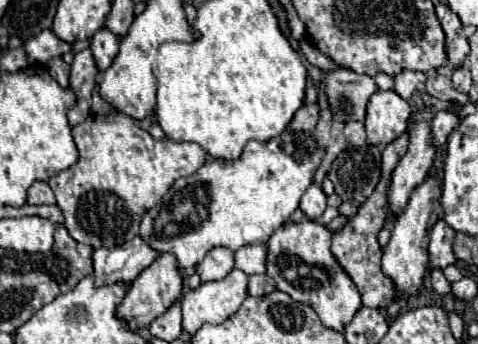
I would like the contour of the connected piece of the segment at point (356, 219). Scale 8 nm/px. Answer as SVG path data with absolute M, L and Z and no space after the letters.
M403 134L397 140L393 140L393 144L385 146L383 156L381 156L381 182L377 184L377 188L369 196L369 200L365 200L365 204L359 206L357 214L353 218L349 218L339 232L333 234L333 244L331 244L331 252L333 252L335 260L339 262L339 266L345 270L345 274L355 282L357 290L361 292L363 306L375 308L375 310L387 308L397 294L395 282L387 274L383 274L383 270L381 270L381 246L377 242L377 234L393 216L391 208L389 208L389 200L387 200L389 176L393 174L393 168L397 166L397 162L405 154L407 142L409 142L409 138L407 138L407 134Z

